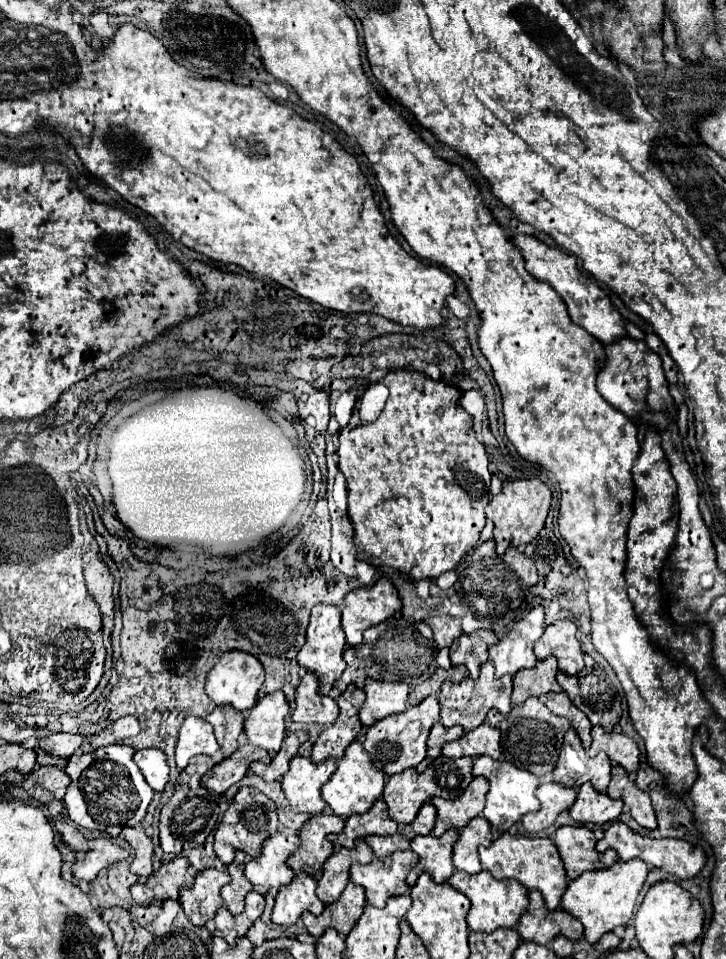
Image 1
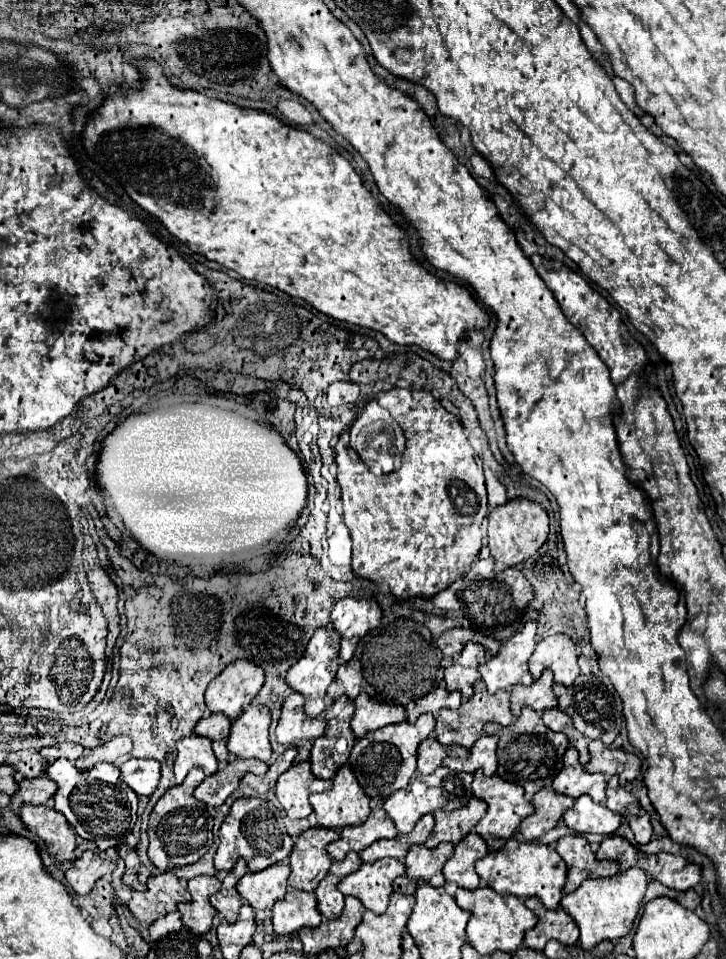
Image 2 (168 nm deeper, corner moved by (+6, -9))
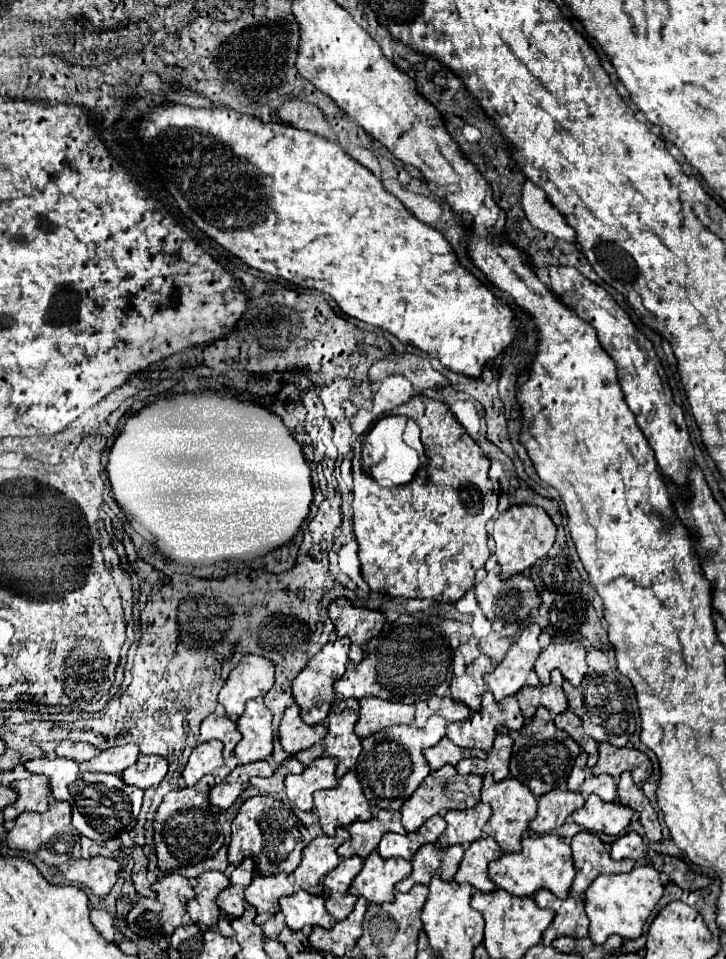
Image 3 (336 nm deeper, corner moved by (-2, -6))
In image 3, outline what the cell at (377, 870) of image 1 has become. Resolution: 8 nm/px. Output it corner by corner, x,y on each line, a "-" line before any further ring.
378,852
364,860
364,868
350,884
350,894
364,896
368,902
384,904
394,902
394,888
400,880
408,878
412,866
402,858
382,858

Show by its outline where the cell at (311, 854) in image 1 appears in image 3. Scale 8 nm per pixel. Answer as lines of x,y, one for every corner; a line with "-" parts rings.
338,828
334,836
318,836
314,838
304,850
302,850
302,862
292,872
294,882
310,892
310,894
322,894
322,882
330,870
334,870
340,862
336,848
348,840
350,834
346,828

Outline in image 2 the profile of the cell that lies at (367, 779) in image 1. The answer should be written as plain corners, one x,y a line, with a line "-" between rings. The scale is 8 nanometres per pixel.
342,765
334,777
334,787
324,793
312,793
310,805
316,813
318,827
342,829
348,825
362,825
370,813
370,799
362,793
354,773

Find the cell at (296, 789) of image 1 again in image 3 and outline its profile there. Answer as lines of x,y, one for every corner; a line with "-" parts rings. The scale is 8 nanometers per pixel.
320,756
308,768
304,768
302,774
286,776
284,786
286,786
286,796
290,798
290,802
294,802
300,810
310,812
314,806
312,794
316,790
334,788
338,784
338,780
334,776
336,764
338,764
336,758

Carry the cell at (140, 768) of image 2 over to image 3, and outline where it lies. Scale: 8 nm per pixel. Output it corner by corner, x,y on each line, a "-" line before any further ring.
140,756
134,766
122,772
126,784
136,786
140,790
158,786
168,772
168,762
162,756

